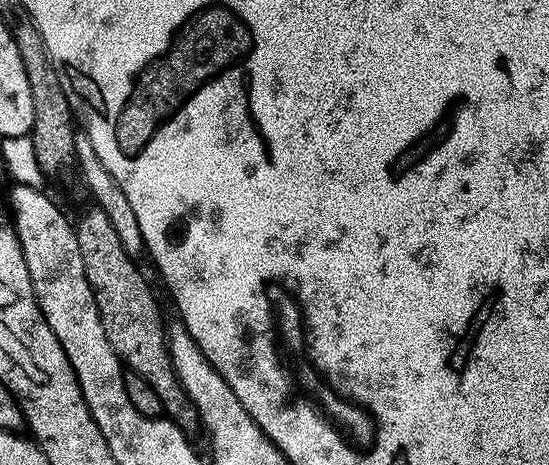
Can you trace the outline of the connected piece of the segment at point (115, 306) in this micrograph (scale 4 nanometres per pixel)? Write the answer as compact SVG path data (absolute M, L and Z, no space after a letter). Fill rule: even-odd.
M88 207L79 223L77 219L74 224L75 236L81 249L81 261L85 261L85 277L89 281L89 289L93 289L93 297L97 301L101 325L105 325L105 337L109 337L109 345L113 345L124 368L137 372L145 377L145 381L149 381L149 385L153 385L153 393L161 397L166 418L185 432L198 432L199 415L173 369L167 348L167 327L159 312L159 303L146 277L139 272L135 264L138 262L129 253L125 253L125 245L121 245L109 217L105 217L100 207Z

